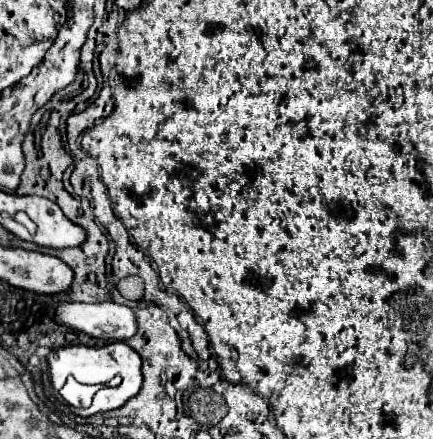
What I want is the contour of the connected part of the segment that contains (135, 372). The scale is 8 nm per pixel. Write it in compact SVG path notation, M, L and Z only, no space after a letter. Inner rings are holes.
M124 342L110 344L110 356L112 360L120 362L120 374L122 374L122 386L118 388L116 400L108 400L110 404L104 406L100 412L108 412L112 408L124 406L132 396L136 396L142 388L142 358L136 350L126 346Z

